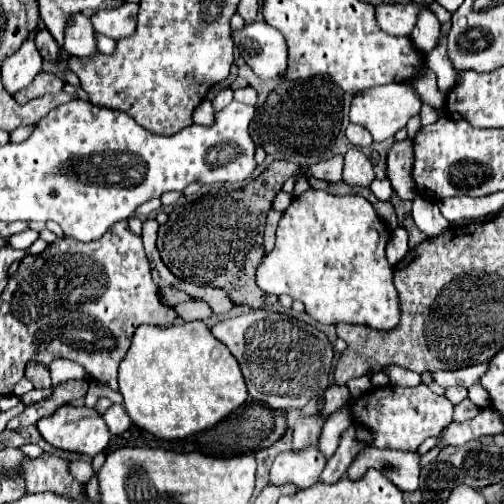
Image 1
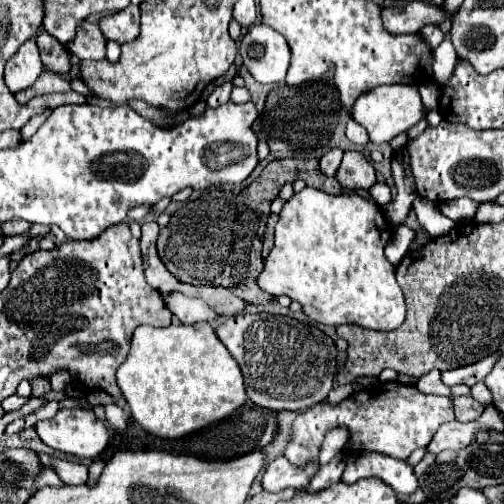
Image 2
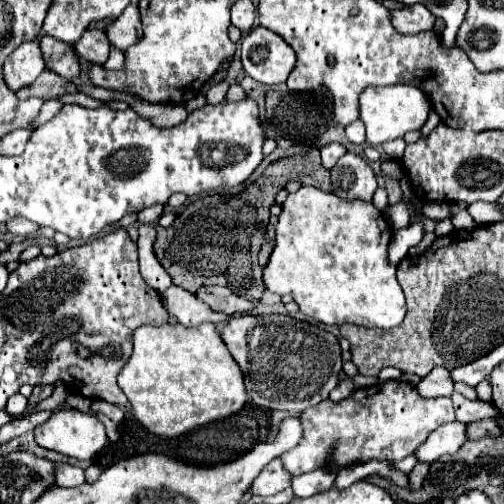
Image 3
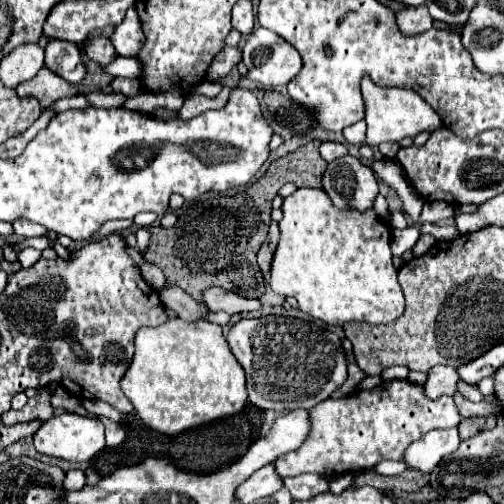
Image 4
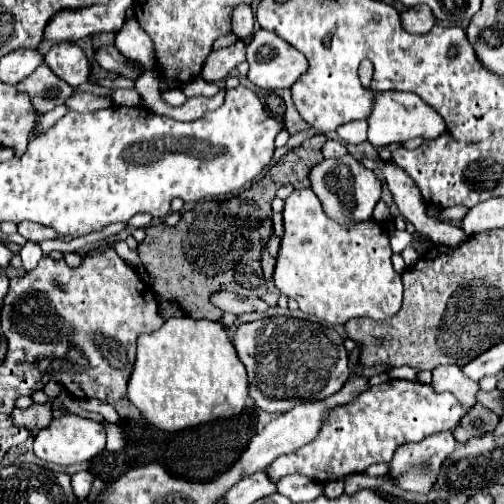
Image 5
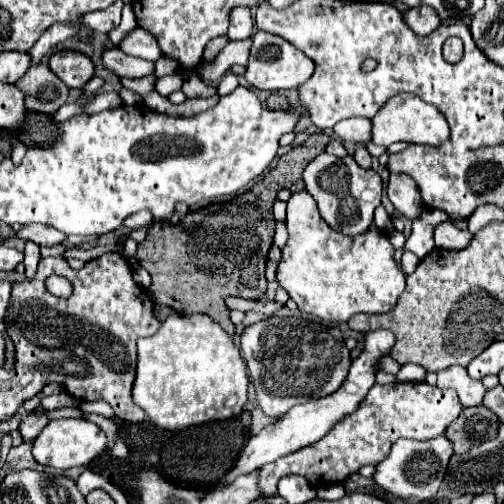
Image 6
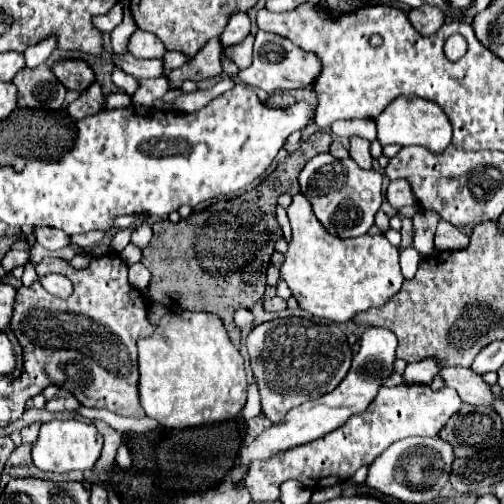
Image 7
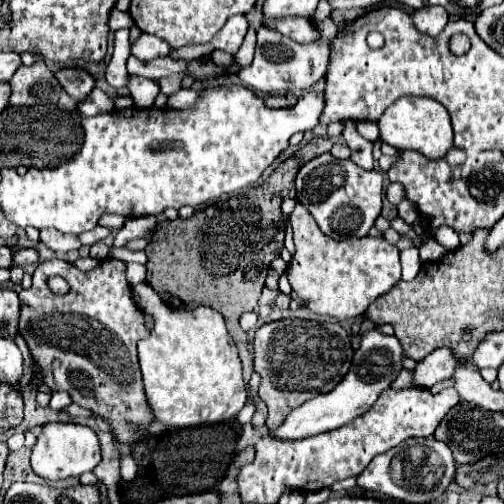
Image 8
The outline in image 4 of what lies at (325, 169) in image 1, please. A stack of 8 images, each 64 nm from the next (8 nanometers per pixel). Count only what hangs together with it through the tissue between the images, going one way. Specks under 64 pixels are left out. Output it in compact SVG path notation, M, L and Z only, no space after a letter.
M322 142L322 146L320 146L320 154L322 154L322 158L324 158L326 162L344 156L346 152L348 152L346 146L340 144L340 142Z

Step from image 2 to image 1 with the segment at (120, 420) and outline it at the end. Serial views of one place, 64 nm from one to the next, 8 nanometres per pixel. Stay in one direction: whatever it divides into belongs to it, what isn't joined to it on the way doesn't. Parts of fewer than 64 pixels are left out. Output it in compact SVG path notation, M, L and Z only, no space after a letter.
M112 404L106 410L104 420L106 420L106 424L108 424L108 428L110 428L112 434L122 434L130 426L130 418L128 418L128 414L126 414L126 410L124 410L122 404Z

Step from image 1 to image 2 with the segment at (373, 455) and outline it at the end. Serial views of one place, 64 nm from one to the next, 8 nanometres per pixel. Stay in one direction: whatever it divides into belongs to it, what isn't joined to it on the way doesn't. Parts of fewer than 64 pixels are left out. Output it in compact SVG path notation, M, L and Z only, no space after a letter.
M352 454L346 458L346 468L342 474L342 482L352 484L360 478L376 476L390 484L398 494L412 494L418 488L418 478L404 460L396 460L382 454Z

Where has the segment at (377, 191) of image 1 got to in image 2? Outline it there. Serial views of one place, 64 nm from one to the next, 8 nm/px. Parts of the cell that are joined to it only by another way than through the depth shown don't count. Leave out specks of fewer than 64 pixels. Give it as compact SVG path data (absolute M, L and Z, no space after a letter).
M374 184L374 188L370 188L370 196L374 198L374 202L378 204L378 206L386 206L390 200L392 200L392 196L390 196L390 188L386 186L386 184Z

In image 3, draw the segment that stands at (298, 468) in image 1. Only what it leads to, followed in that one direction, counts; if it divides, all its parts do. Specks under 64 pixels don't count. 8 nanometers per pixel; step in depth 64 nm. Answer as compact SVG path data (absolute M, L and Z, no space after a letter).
M272 460L268 466L264 466L264 470L254 478L254 484L250 484L248 492L252 496L272 496L282 492L284 488L290 486L290 478L288 472L282 468L280 460Z

